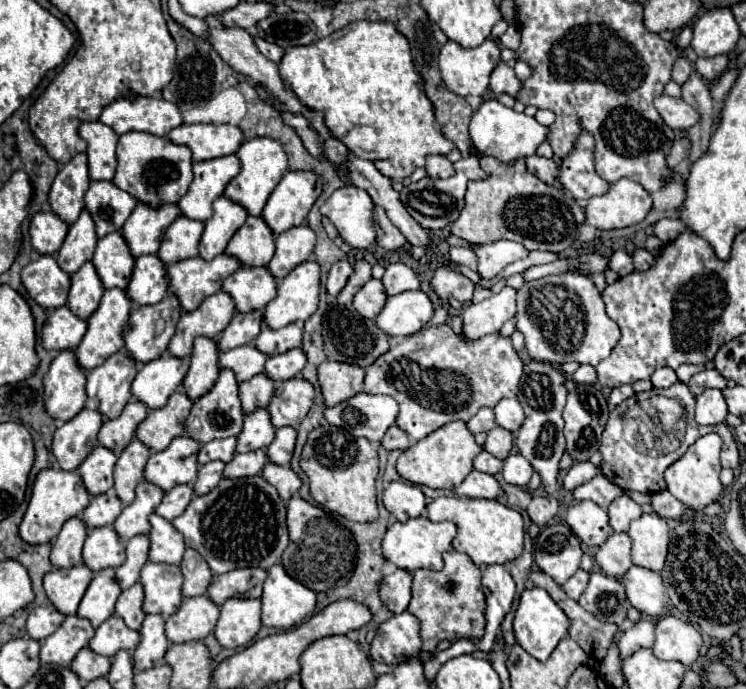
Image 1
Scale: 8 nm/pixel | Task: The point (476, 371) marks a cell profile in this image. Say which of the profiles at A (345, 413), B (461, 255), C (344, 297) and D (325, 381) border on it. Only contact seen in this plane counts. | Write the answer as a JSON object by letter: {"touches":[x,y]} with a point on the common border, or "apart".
{"A":{"touches":[389,397]},"B":"apart","C":{"touches":[379,356]},"D":{"touches":[363,380]}}

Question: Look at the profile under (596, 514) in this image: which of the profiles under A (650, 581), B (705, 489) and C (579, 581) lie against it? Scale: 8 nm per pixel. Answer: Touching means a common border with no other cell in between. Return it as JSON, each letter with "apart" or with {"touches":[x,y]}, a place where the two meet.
{"A":"apart","B":"apart","C":"apart"}

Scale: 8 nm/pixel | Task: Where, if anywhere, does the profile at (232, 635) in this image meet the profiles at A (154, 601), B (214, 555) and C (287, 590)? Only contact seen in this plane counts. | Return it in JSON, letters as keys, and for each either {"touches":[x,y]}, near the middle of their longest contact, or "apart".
{"A":"apart","B":"apart","C":{"touches":[260,612]}}

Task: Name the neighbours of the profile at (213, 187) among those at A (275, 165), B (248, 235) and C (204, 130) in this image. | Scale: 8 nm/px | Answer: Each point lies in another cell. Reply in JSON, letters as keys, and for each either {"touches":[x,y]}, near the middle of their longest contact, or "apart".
{"A":{"touches":[236,175]},"B":"apart","C":{"touches":[214,157]}}

